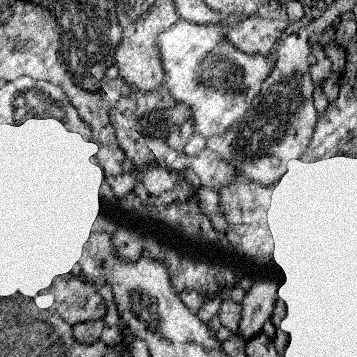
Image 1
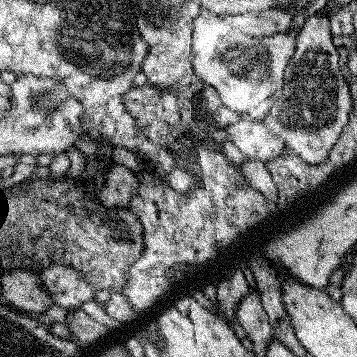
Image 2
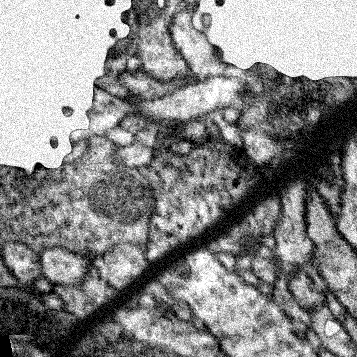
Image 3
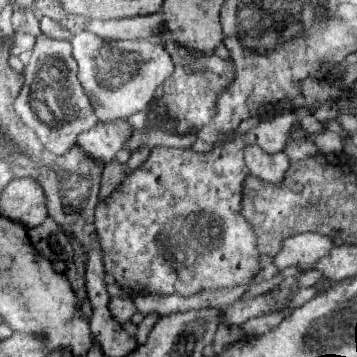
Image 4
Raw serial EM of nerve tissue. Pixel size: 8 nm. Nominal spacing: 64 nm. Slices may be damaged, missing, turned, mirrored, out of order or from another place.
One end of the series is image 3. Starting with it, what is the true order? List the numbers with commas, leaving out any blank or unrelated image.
3, 1, 2, 4

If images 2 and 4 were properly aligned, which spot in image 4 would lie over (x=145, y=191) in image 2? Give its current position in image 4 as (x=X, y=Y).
(x=229, y=155)

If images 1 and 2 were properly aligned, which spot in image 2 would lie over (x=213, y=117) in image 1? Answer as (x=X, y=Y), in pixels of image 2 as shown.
(x=242, y=95)

